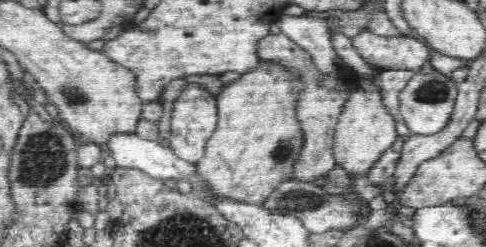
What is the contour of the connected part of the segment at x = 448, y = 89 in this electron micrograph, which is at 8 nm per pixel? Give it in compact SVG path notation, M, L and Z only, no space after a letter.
M433 69L417 71L400 92L400 114L412 134L436 134L450 120L457 100L459 84L453 82L450 75Z

